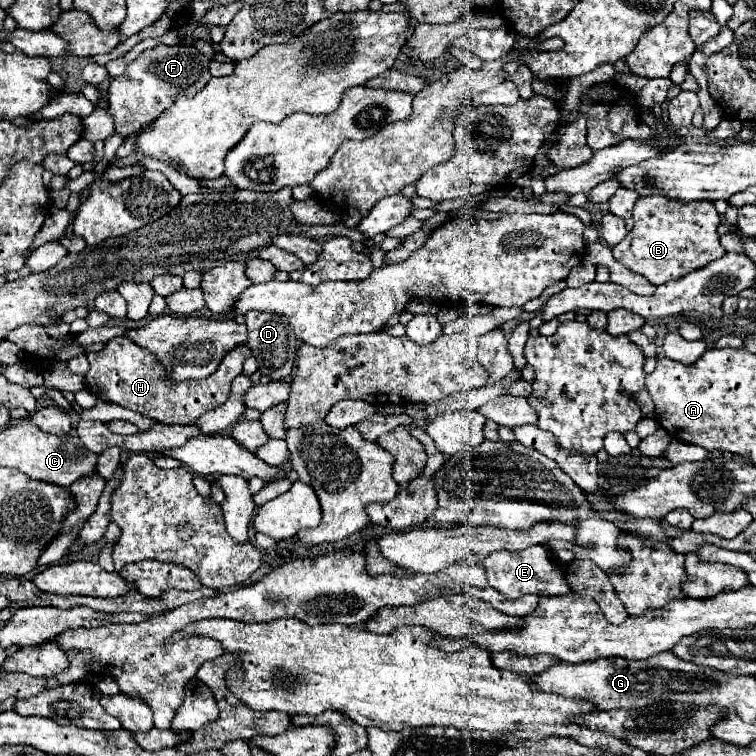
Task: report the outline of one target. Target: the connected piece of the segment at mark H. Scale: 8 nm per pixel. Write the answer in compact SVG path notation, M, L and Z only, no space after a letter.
M118 336L110 340L104 350L88 354L90 370L86 374L86 390L96 398L120 404L122 408L150 416L162 424L194 424L202 414L218 408L228 400L232 380L242 372L244 360L252 354L246 344L238 344L224 358L218 370L204 380L186 380L180 384L162 384L162 368L156 356L146 348L136 346L132 340Z

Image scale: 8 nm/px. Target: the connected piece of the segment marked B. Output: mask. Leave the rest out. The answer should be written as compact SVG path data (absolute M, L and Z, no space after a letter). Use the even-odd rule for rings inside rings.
M654 194L638 198L632 218L634 228L618 246L612 248L614 258L656 286L686 276L726 254L720 244L720 216L714 208L714 202L700 200L684 204Z

